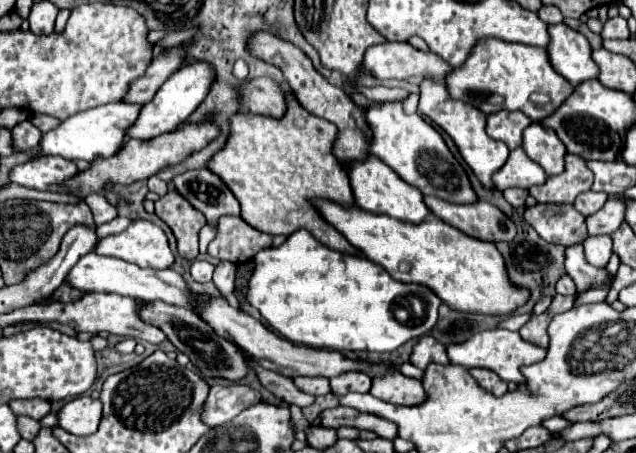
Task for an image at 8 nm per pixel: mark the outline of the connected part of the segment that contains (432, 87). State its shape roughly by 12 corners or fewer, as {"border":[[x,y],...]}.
{"border":[[424,81],[418,113],[456,143],[486,189],[508,147],[486,135],[486,115]]}

